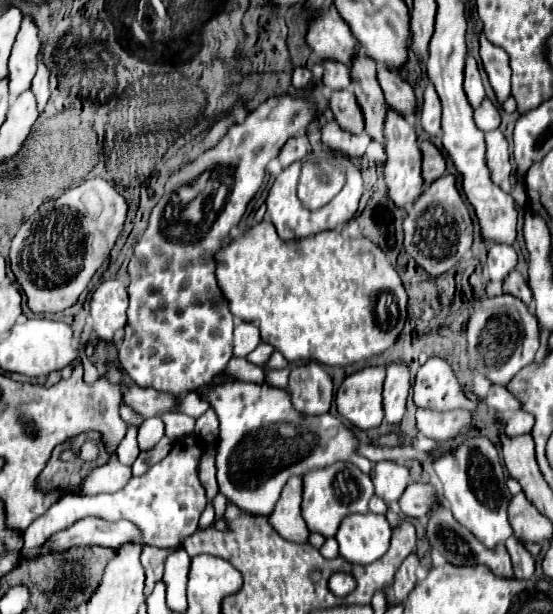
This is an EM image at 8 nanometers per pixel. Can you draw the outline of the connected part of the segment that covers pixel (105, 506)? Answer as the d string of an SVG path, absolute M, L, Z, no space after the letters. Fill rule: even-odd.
M184 436L174 442L174 448L164 460L154 464L148 470L148 474L140 478L132 478L124 486L124 490L114 494L96 494L96 496L64 496L46 514L36 518L32 526L26 528L21 558L41 557L44 544L52 534L72 526L76 520L86 516L98 516L104 520L120 520L120 518L130 520L140 530L142 542L146 546L156 546L156 548L182 546L182 542L198 530L198 518L208 504L196 470L198 460L202 456L202 448L204 444L198 436Z

